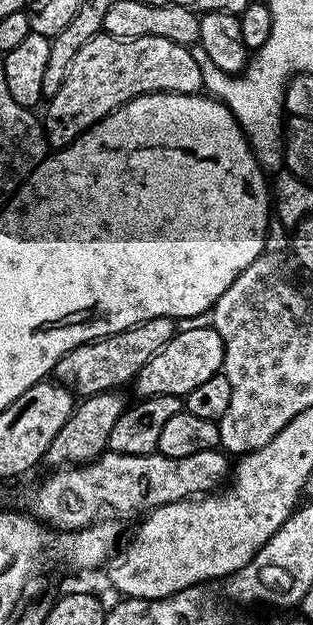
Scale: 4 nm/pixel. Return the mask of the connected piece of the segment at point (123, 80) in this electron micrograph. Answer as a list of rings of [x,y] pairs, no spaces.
[[[99,33],[76,53],[76,61],[72,61],[68,77],[64,77],[64,85],[60,85],[45,104],[46,142],[54,149],[67,147],[116,108],[141,95],[157,91],[196,95],[202,90],[200,68],[190,47],[168,41],[168,37],[117,39]]]

